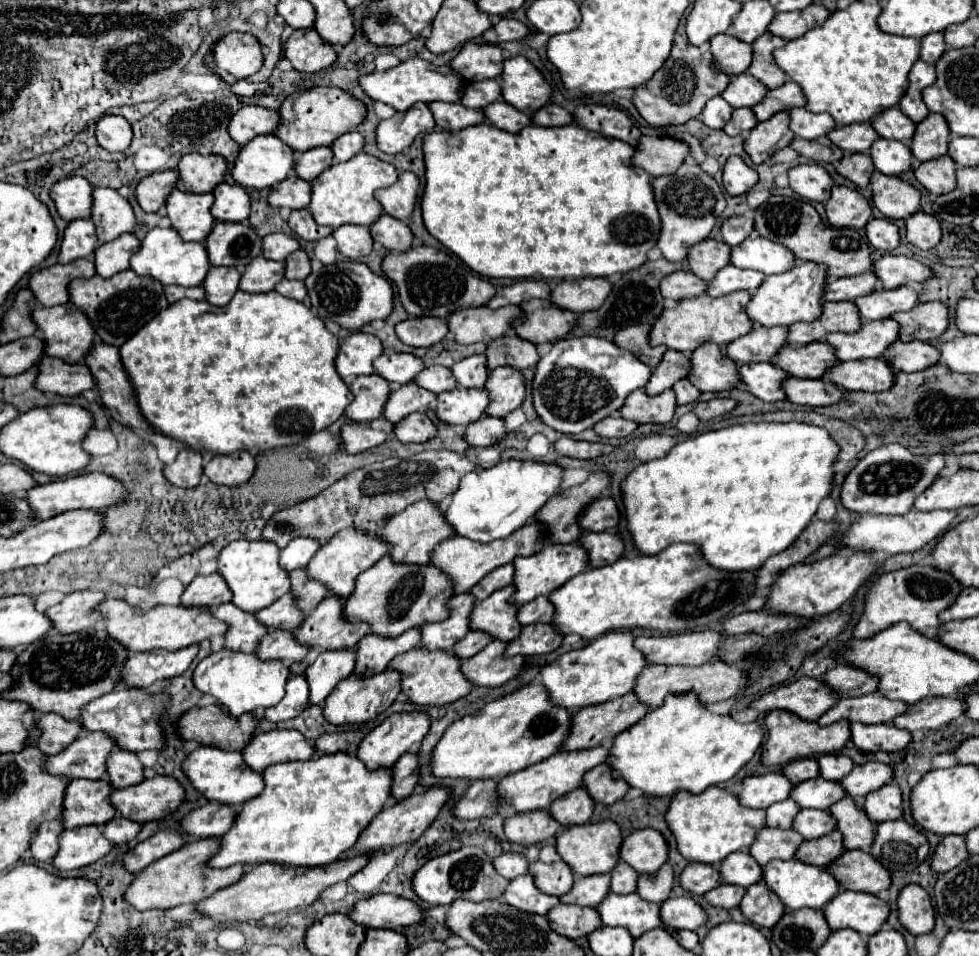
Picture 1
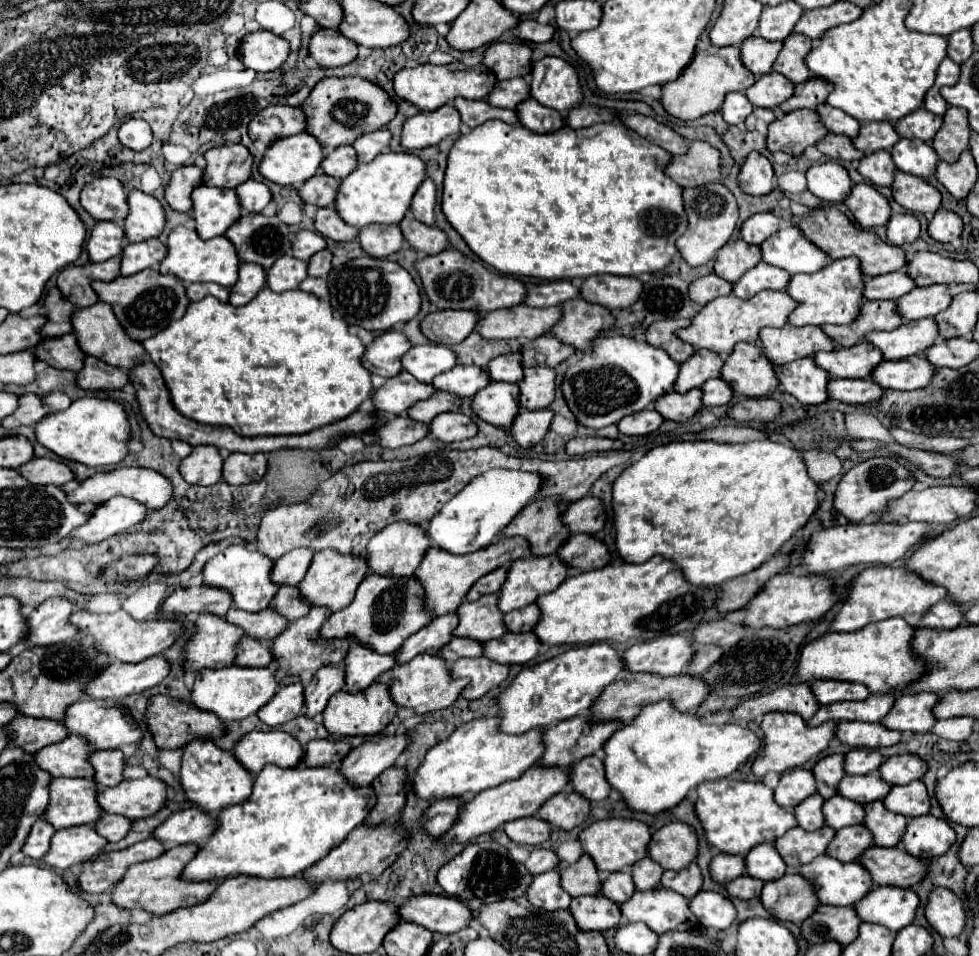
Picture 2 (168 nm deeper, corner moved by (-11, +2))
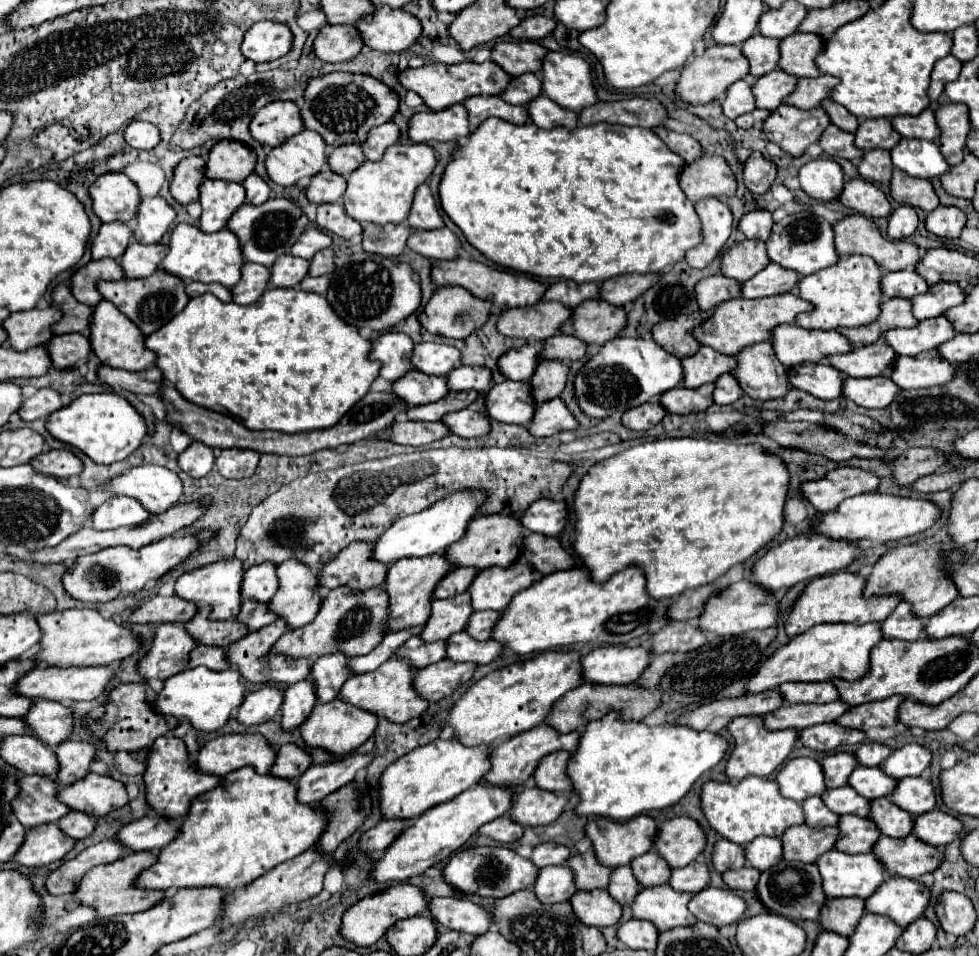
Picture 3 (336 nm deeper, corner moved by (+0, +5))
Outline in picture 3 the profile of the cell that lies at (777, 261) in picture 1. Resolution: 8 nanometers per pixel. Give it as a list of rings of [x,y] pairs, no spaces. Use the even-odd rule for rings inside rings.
[[[800,211],[800,217],[788,215],[780,223],[776,223],[766,245],[768,245],[768,257],[774,263],[780,263],[786,269],[794,269],[800,275],[812,275],[820,269],[836,265],[836,261],[838,261],[838,253],[834,247],[832,223],[828,223],[826,219],[816,217],[812,213],[806,213],[806,211]],[[790,223],[792,223],[792,231],[790,231]],[[800,235],[808,235],[808,241],[800,239]]]

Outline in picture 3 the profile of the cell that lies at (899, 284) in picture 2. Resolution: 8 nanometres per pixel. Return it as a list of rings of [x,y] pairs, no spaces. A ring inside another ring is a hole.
[[[904,269],[904,271],[896,271],[896,273],[886,273],[882,277],[882,289],[884,289],[886,299],[892,299],[892,297],[912,299],[912,297],[928,291],[930,287],[924,281],[924,277],[920,277],[914,269]]]

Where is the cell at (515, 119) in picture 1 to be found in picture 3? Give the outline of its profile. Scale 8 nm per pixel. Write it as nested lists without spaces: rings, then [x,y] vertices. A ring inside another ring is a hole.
[[[546,95],[536,97],[528,105],[528,113],[530,113],[530,119],[536,125],[540,125],[540,129],[556,129],[556,127],[576,129],[578,127],[578,113],[552,103]]]

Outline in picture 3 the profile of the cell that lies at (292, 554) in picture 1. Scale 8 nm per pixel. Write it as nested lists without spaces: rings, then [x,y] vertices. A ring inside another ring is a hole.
[[[262,563],[254,565],[244,573],[242,579],[242,597],[244,599],[254,599],[260,603],[268,603],[272,595],[278,589],[278,577],[276,577],[276,565],[272,563]]]

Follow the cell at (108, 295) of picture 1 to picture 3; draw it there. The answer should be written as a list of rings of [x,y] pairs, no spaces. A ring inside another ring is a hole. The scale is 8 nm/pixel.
[[[156,271],[146,279],[122,279],[122,281],[100,281],[98,291],[104,299],[112,301],[130,321],[134,321],[144,335],[154,333],[156,329],[164,327],[172,317],[176,317],[186,305],[188,295],[184,291],[184,281],[172,273]]]

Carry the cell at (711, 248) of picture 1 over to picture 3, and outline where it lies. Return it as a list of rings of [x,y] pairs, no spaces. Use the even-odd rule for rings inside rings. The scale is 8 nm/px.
[[[744,239],[736,247],[732,247],[722,257],[722,275],[732,277],[740,283],[754,277],[760,269],[764,269],[770,263],[766,253],[764,241],[750,241]]]

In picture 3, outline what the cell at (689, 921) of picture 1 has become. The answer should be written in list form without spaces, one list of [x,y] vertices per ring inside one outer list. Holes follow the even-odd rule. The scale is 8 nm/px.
[[[706,887],[692,897],[688,909],[698,921],[710,923],[714,927],[724,927],[738,923],[744,917],[748,903],[740,895],[732,893],[732,889]]]

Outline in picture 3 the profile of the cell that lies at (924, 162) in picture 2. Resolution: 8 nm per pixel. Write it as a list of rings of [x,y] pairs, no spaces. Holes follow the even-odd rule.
[[[902,139],[900,145],[896,145],[890,153],[894,167],[902,169],[912,177],[934,179],[934,177],[942,177],[950,169],[938,145],[932,141]]]

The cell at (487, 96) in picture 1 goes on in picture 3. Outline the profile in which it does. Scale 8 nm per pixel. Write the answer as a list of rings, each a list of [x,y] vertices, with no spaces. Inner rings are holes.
[[[524,73],[512,79],[512,85],[508,85],[500,97],[512,105],[528,105],[538,95],[542,95],[542,77],[534,73]]]

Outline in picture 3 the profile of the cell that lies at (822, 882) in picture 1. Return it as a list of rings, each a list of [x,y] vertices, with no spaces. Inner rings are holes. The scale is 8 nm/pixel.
[[[832,849],[818,859],[818,869],[828,897],[868,899],[886,879],[886,869],[872,853],[850,855]]]

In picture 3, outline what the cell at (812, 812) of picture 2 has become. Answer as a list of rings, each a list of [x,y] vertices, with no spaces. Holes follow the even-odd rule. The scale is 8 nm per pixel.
[[[808,797],[804,803],[804,813],[806,813],[806,825],[810,827],[828,827],[828,825],[838,825],[840,815],[832,813],[820,797]]]

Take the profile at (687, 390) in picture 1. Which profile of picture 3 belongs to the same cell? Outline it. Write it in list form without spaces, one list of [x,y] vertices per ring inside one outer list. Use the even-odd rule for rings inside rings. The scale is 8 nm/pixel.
[[[722,375],[720,381],[716,381],[714,403],[718,403],[718,405],[730,405],[730,403],[738,401],[742,393],[744,393],[744,391],[740,389],[736,377],[732,377],[732,375]]]

